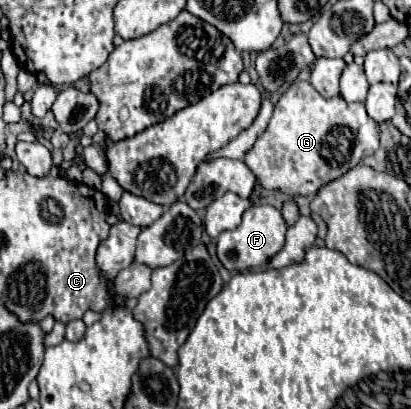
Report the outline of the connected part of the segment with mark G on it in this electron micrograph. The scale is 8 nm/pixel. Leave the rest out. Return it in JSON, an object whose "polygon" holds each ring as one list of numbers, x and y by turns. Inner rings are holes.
{"polygon":[[293,82,289,90,275,104,273,118,267,130,259,136,255,146,245,154,245,164,257,176,257,182,267,190,281,190,289,196,315,196,323,184,337,180,355,168,365,156,379,148,377,122,367,116,363,102,347,104,341,96,323,98,309,82]]}

